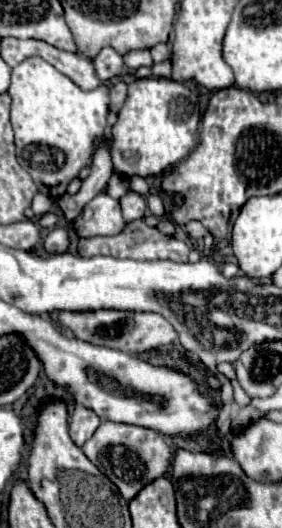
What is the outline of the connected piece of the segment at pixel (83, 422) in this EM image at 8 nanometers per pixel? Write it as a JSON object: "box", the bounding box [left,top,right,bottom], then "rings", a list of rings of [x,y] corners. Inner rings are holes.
{"box":[70,404,100,446],"rings":[[[80,404],[74,408],[70,416],[70,436],[78,446],[82,446],[96,432],[98,426],[100,426],[100,418],[92,410]]]}

